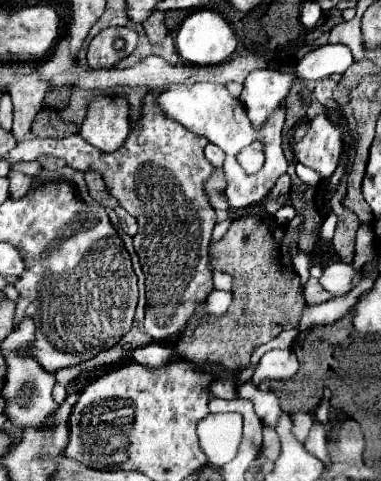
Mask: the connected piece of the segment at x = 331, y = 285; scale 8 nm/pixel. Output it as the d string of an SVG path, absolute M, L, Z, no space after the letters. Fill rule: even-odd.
M330 263L330 265L322 267L322 277L318 281L326 291L340 297L340 295L346 295L350 291L352 277L354 277L354 269L350 265Z

